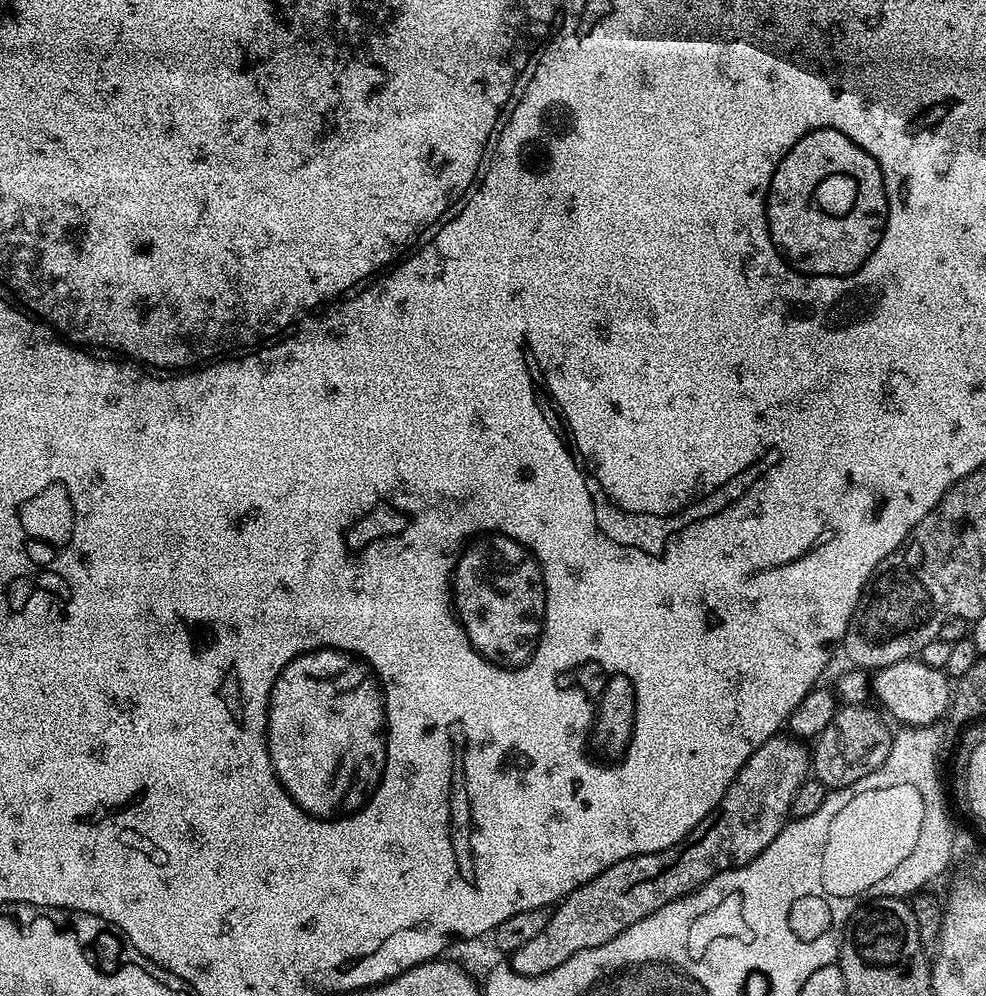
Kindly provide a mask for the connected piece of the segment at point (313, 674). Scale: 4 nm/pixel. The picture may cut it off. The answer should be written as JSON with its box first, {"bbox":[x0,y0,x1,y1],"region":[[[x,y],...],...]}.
{"bbox":[268,648,388,820],"region":[[[317,648],[315,652],[301,652],[293,658],[278,674],[268,699],[268,753],[272,759],[272,768],[280,785],[290,794],[290,798],[300,809],[301,813],[319,816],[321,820],[331,820],[351,814],[358,808],[364,807],[374,789],[380,783],[380,775],[384,772],[388,737],[384,722],[384,693],[376,679],[375,672],[363,660],[347,653],[339,652],[336,648]]]}

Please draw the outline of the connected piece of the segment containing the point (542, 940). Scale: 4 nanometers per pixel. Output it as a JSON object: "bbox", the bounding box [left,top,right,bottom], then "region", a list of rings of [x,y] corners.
{"bbox":[511,734,810,976],"region":[[[788,734],[770,737],[750,754],[718,806],[684,840],[661,852],[619,860],[590,882],[575,888],[555,905],[546,930],[526,942],[522,950],[511,953],[512,969],[523,976],[546,974],[554,966],[562,966],[566,958],[610,942],[610,938],[622,934],[634,922],[642,922],[654,910],[690,895],[719,872],[741,868],[762,854],[788,823],[790,802],[809,775],[810,752],[800,744],[803,743],[799,739]]]}

